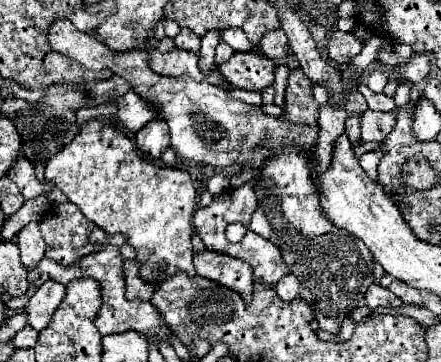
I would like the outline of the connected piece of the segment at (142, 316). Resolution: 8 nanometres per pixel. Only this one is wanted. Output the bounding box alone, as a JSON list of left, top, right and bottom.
[36,246,170,340]

